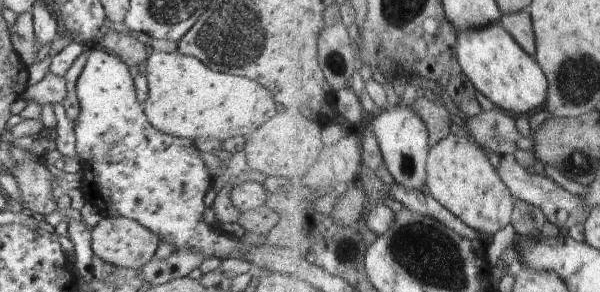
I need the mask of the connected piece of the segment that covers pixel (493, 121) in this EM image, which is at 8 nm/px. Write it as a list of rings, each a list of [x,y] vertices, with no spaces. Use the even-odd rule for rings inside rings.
[[[493,106],[481,115],[470,116],[467,126],[473,139],[482,148],[491,148],[502,157],[520,149],[535,153],[533,136],[524,136],[520,132],[517,118],[516,115]]]

